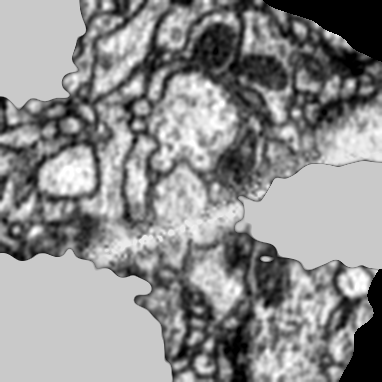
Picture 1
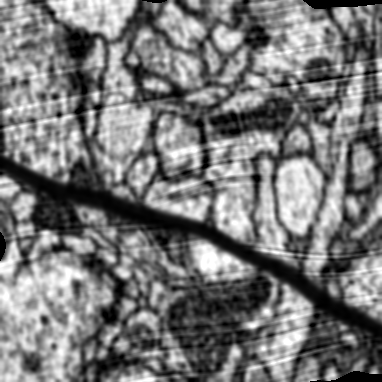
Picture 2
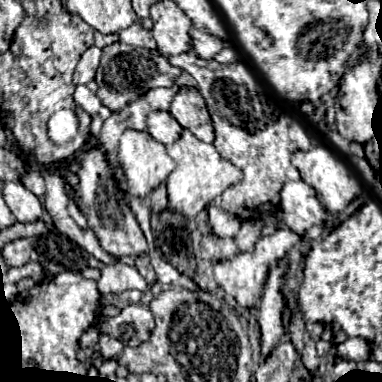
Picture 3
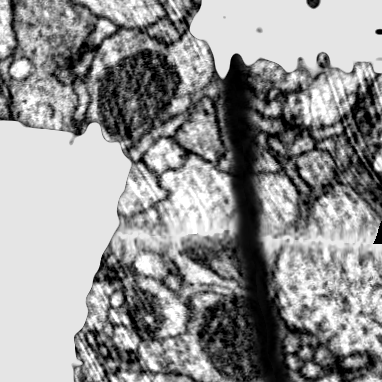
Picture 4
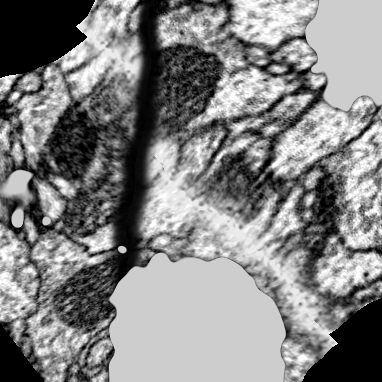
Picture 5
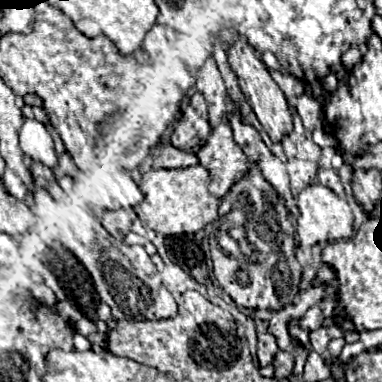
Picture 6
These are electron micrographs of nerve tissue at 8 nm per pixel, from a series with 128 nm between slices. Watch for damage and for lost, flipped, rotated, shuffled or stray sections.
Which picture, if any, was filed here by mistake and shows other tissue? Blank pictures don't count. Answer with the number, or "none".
none

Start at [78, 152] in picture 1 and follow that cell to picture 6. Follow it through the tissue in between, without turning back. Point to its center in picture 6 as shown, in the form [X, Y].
[325, 217]

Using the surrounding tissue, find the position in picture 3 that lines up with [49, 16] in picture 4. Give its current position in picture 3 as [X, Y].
[51, 24]

